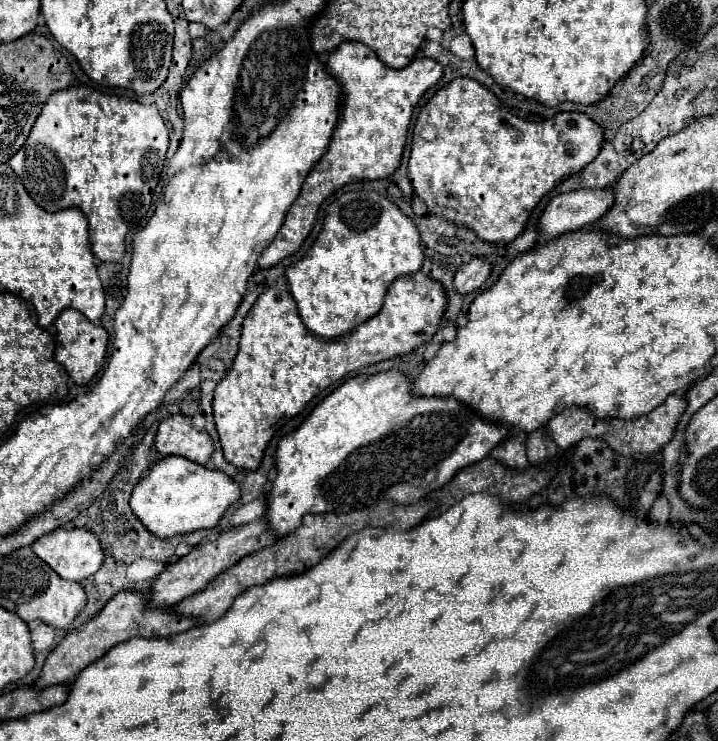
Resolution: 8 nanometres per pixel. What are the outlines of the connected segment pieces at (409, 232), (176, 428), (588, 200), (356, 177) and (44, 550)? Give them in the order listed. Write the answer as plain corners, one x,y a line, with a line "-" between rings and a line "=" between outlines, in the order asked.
348,191
330,203
324,227
310,253
286,269
290,291
298,303
304,325
326,339
346,335
366,319
374,317
384,303
386,291
396,277
418,273
424,263
424,245
410,217
406,217
390,199
376,191
=
182,413
164,417
154,441
162,455
180,455
200,465
206,465
214,453
212,437
204,429
198,429
192,417
=
576,189
556,195
540,217
542,239
554,239
562,233
580,231
596,225
614,203
614,189
=
356,41
342,43
338,49
334,49
326,67
328,73
336,77
344,89
340,119
336,123
330,149
306,177
300,197
290,207
282,229
260,255
258,265
262,269
274,267
278,261
294,255
300,249
316,223
320,203
338,187
354,181
386,179
400,167
412,111
424,91
436,85
444,73
442,65
428,57
414,59
406,69
392,69
384,65
368,45
=
58,527
56,531
40,537
32,545
32,549
44,563
48,563
62,579
68,579
68,581
84,581
84,579
92,577
104,561
104,551
102,551
96,535
90,531
78,529
78,527
74,527
74,529

